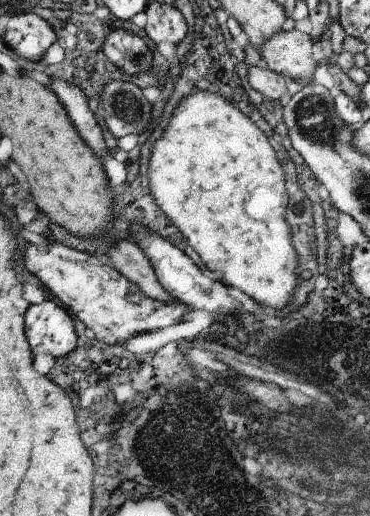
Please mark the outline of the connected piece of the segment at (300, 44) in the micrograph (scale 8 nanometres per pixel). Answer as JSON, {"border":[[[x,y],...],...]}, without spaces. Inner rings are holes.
{"border":[[[280,31],[272,35],[260,49],[262,65],[282,77],[296,79],[302,85],[312,83],[312,73],[318,63],[312,61],[310,39],[300,31]]]}

